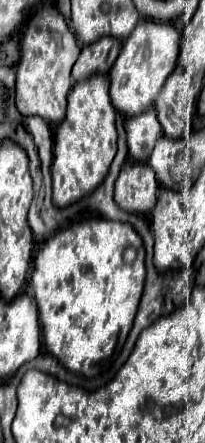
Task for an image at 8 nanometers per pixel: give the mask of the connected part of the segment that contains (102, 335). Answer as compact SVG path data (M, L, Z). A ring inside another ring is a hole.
M90 217L86 221L72 223L70 227L60 229L56 235L52 235L42 243L38 255L34 257L30 283L40 313L44 347L66 369L88 375L92 365L112 357L122 349L128 331L132 329L144 289L144 279L146 279L144 259L146 259L144 245L140 241L140 235L136 235L136 229L130 223L120 223L106 217ZM128 247L138 249L138 261L134 261L132 265L126 265L122 261L122 253Z

